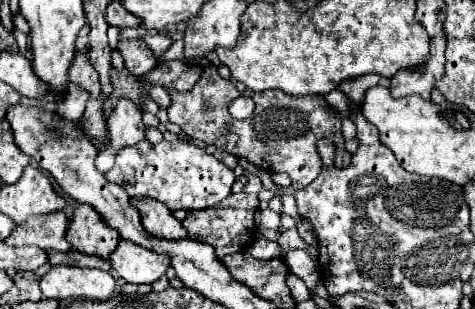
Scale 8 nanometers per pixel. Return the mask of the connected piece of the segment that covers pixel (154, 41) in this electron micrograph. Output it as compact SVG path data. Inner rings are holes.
M146 34L146 36L142 36L142 40L150 46L150 50L152 50L152 54L156 56L156 64L160 64L162 62L162 54L172 46L172 38L168 38L168 36L162 36L162 34Z

